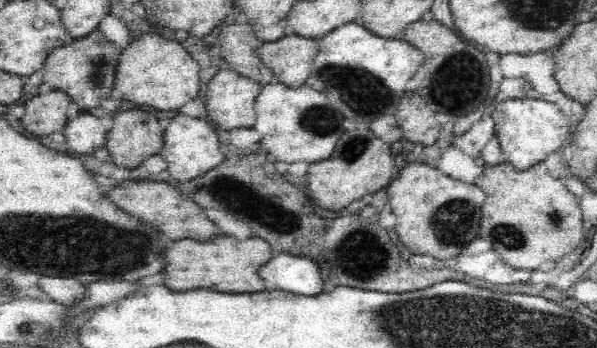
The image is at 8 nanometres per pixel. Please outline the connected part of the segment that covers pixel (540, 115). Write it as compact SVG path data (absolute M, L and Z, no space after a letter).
M507 99L493 108L494 135L498 138L500 150L508 155L508 162L518 171L526 171L533 165L542 163L550 154L564 150L570 141L570 120L555 104L540 99Z

